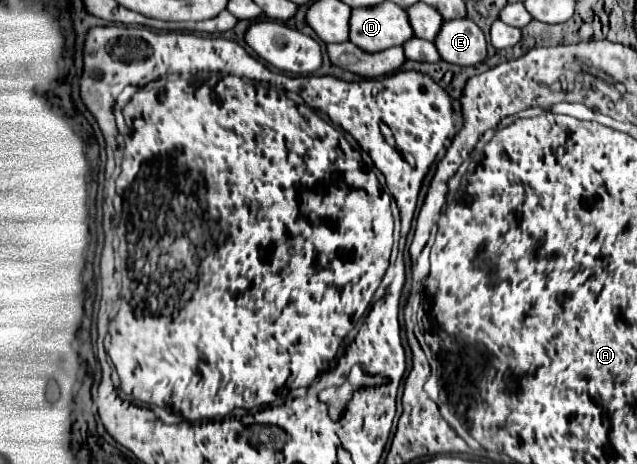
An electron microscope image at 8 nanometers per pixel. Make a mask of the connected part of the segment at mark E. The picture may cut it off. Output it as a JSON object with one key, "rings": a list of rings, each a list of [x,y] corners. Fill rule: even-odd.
{"rings":[[[470,19],[444,21],[434,45],[440,57],[454,65],[478,65],[486,59],[486,37]]]}

